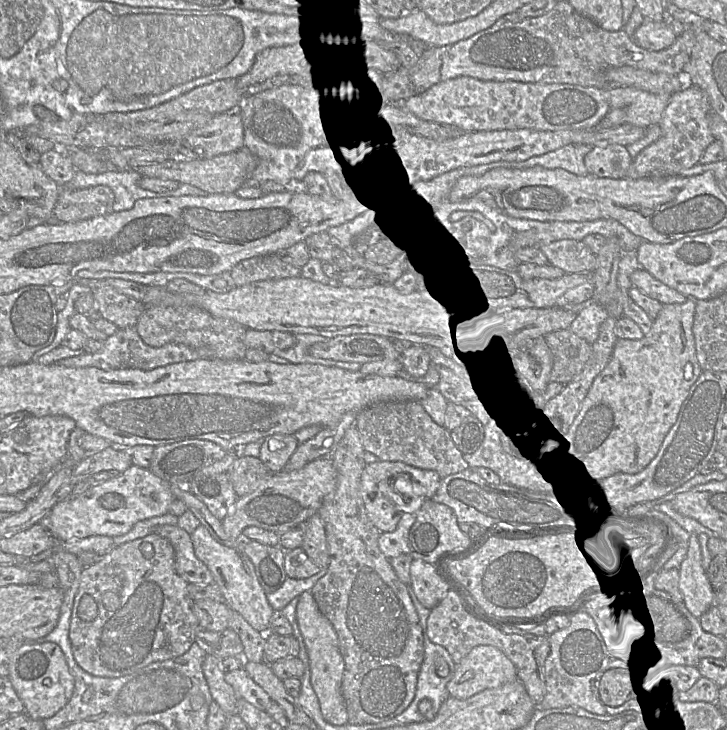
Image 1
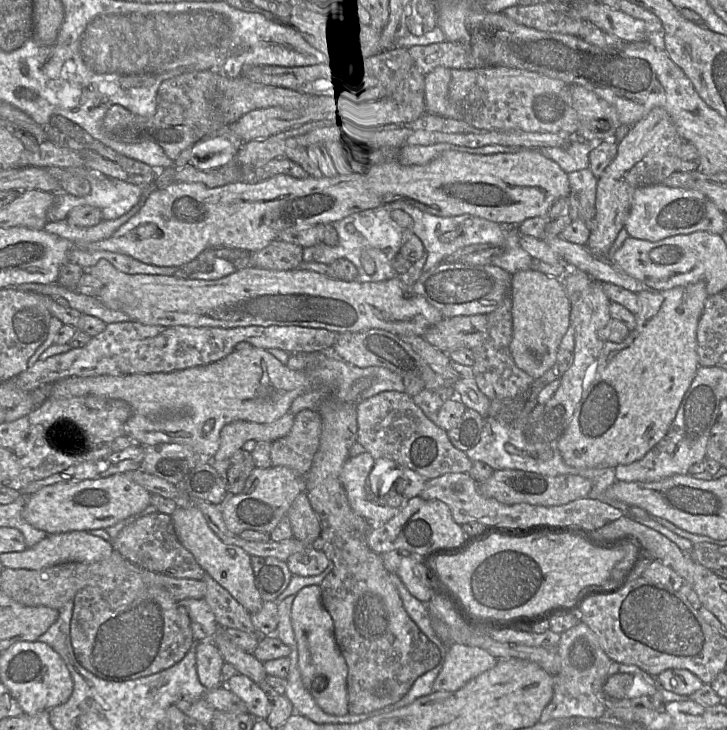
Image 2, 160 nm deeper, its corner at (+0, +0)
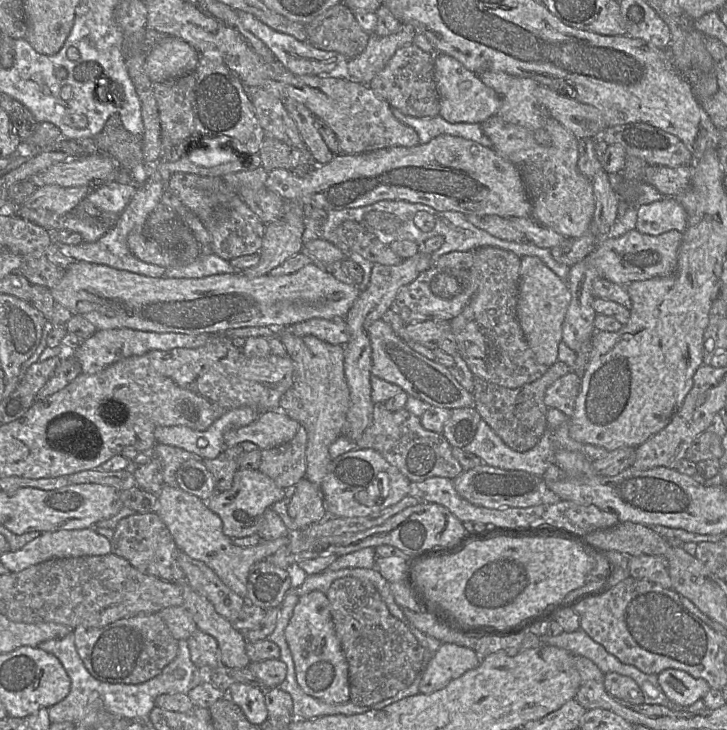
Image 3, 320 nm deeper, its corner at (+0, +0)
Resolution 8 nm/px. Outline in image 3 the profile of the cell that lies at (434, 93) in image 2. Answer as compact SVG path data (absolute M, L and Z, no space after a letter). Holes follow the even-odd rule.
M435 54L434 78L439 93L439 115L448 122L482 124L489 117L495 115L501 106L501 97L494 89L486 86L478 74L471 72L448 54Z

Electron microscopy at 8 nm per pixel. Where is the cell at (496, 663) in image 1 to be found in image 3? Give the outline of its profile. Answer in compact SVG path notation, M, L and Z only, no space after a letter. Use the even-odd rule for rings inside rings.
M442 643L424 671L419 692L431 694L443 689L451 680L475 669L482 659L471 648L455 643Z

